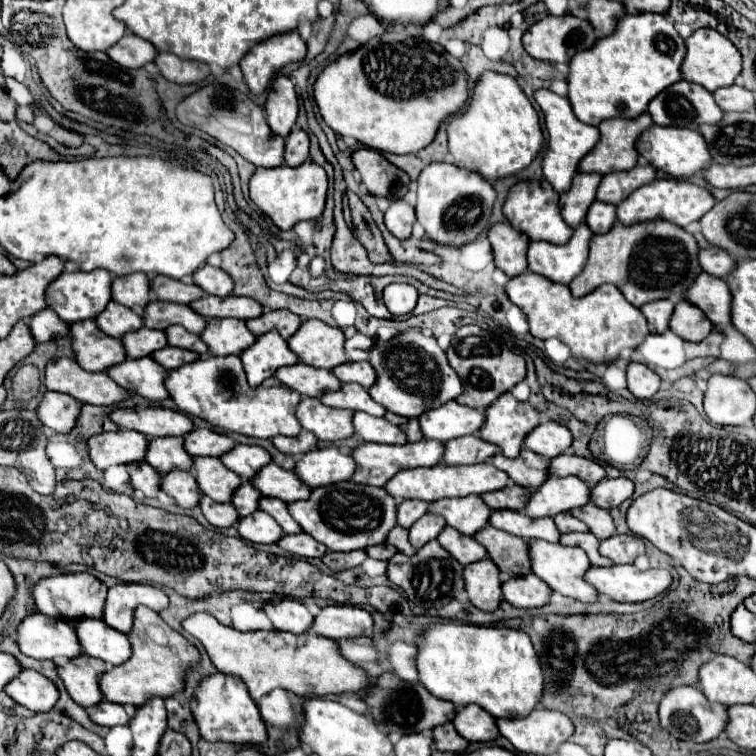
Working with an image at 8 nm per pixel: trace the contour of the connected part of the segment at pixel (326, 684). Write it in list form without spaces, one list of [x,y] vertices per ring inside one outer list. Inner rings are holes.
[[[197,613],[185,619],[183,629],[189,631],[193,637],[197,637],[215,667],[225,675],[239,677],[245,685],[249,695],[259,701],[273,689],[281,687],[285,691],[291,691],[299,697],[327,697],[327,695],[341,695],[341,693],[357,693],[369,687],[367,671],[353,665],[347,657],[343,657],[339,643],[317,635],[313,631],[295,635],[285,631],[237,631],[233,627],[227,627],[223,623],[217,623],[213,615]]]

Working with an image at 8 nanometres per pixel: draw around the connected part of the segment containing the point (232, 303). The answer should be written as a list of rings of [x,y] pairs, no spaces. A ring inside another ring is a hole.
[[[205,295],[189,303],[189,307],[193,307],[193,311],[197,311],[203,317],[237,317],[243,321],[259,317],[263,313],[257,301],[249,297],[235,297],[235,295],[227,295],[227,297]]]

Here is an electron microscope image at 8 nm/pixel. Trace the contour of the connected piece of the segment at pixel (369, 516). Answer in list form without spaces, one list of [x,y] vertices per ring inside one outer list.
[[[341,481],[311,491],[309,499],[287,505],[291,517],[305,533],[323,543],[329,551],[353,551],[385,541],[389,529],[395,527],[395,499],[383,487],[369,487],[353,481]]]

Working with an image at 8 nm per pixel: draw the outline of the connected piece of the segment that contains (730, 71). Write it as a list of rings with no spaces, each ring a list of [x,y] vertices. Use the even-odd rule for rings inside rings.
[[[697,29],[689,39],[687,39],[687,55],[683,63],[683,73],[685,81],[703,85],[709,91],[717,91],[721,87],[729,87],[735,83],[735,79],[741,75],[743,69],[743,57],[739,49],[719,31],[715,29]]]

